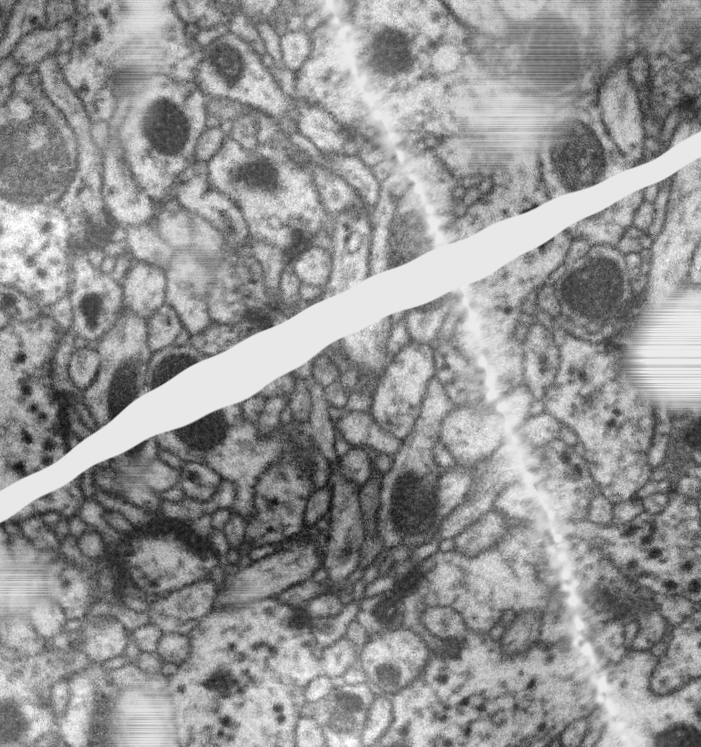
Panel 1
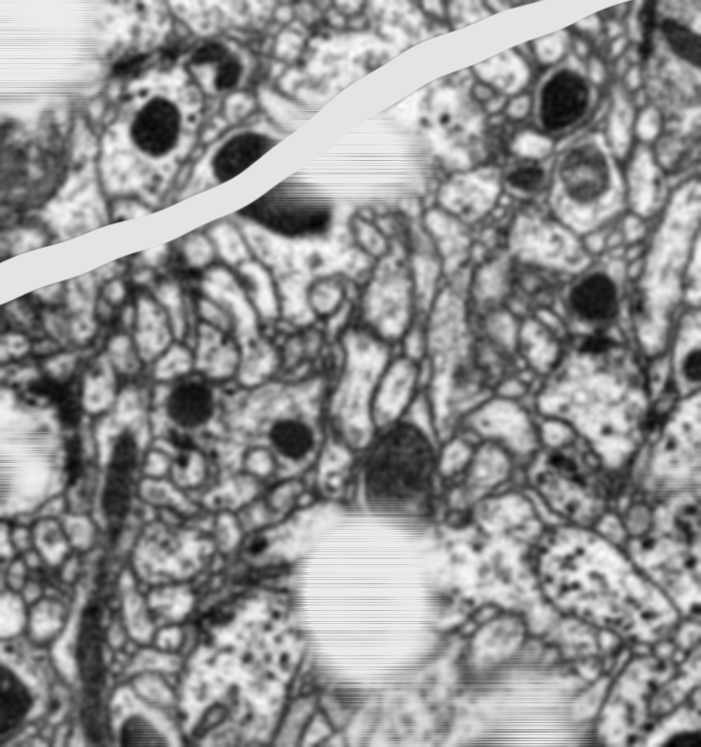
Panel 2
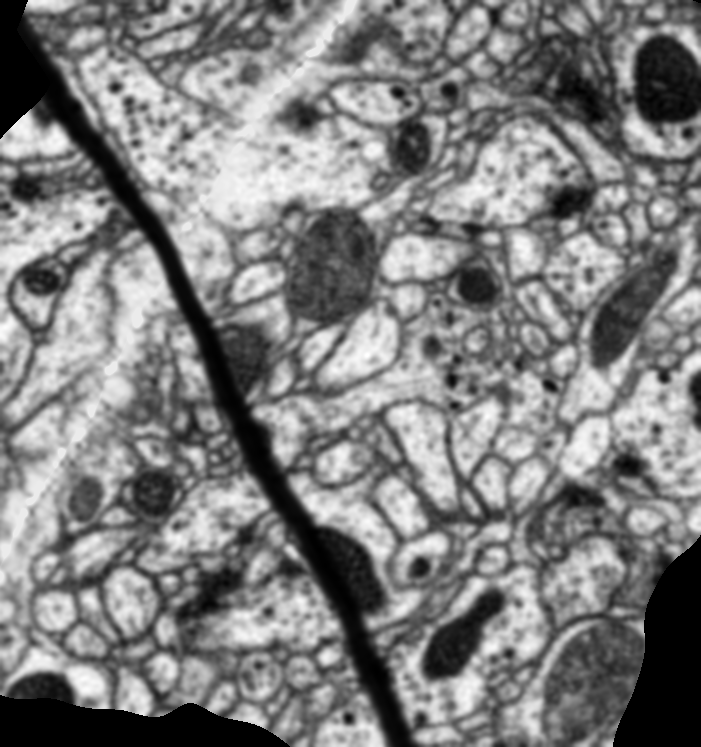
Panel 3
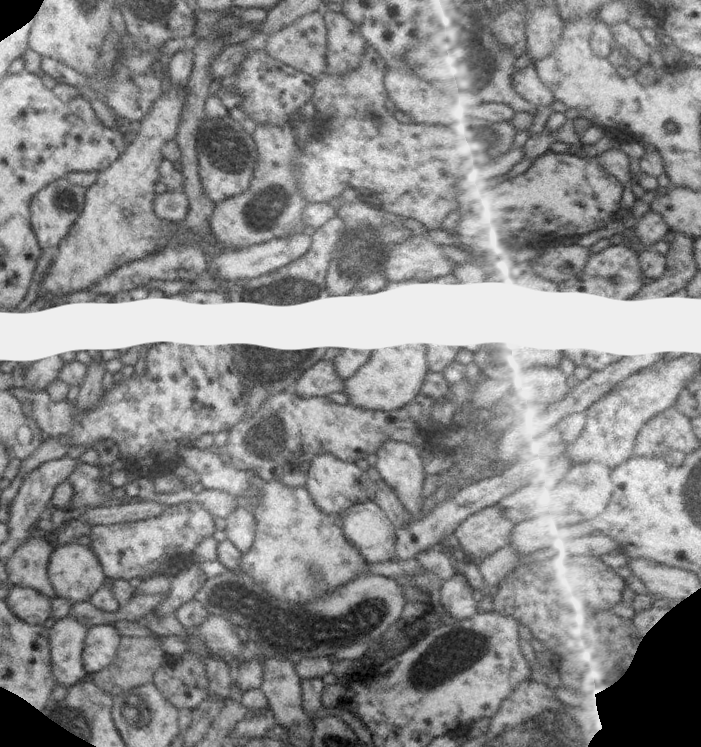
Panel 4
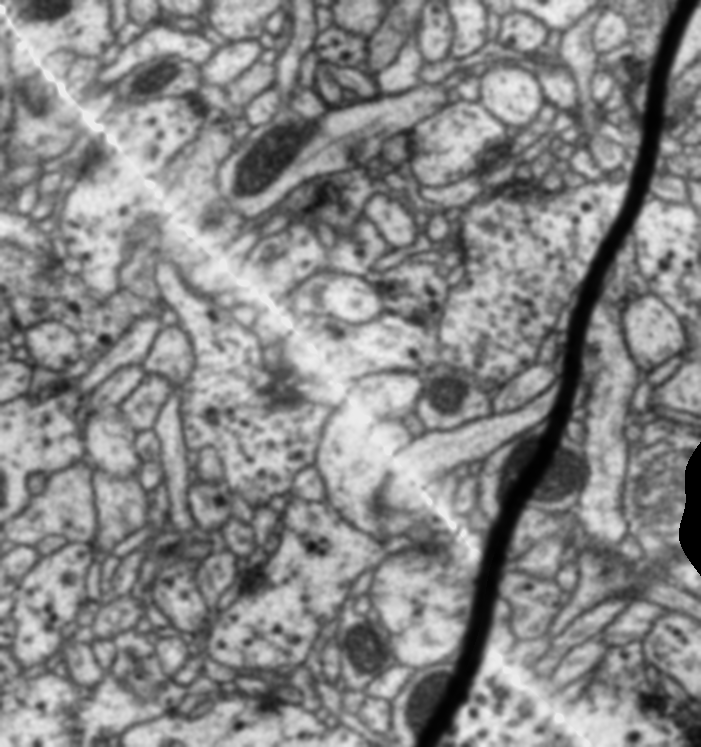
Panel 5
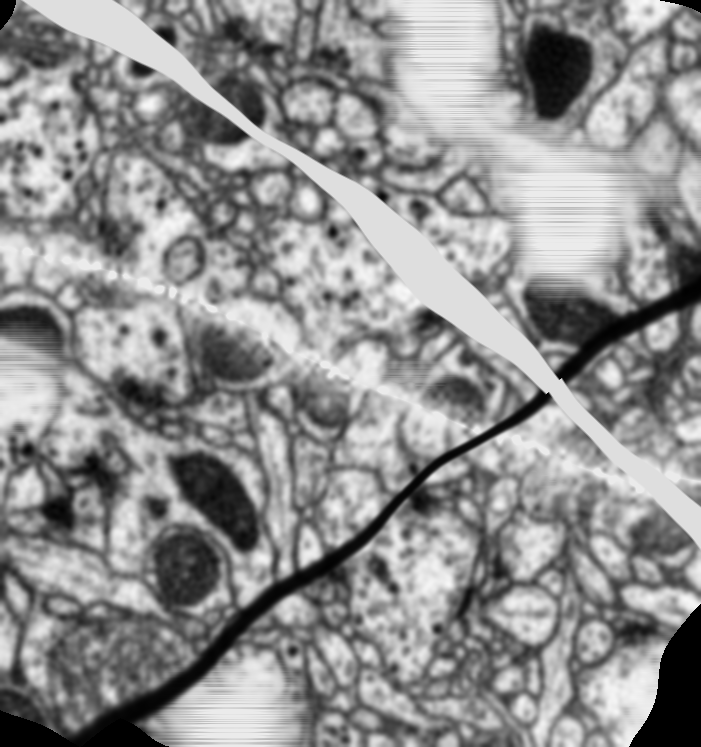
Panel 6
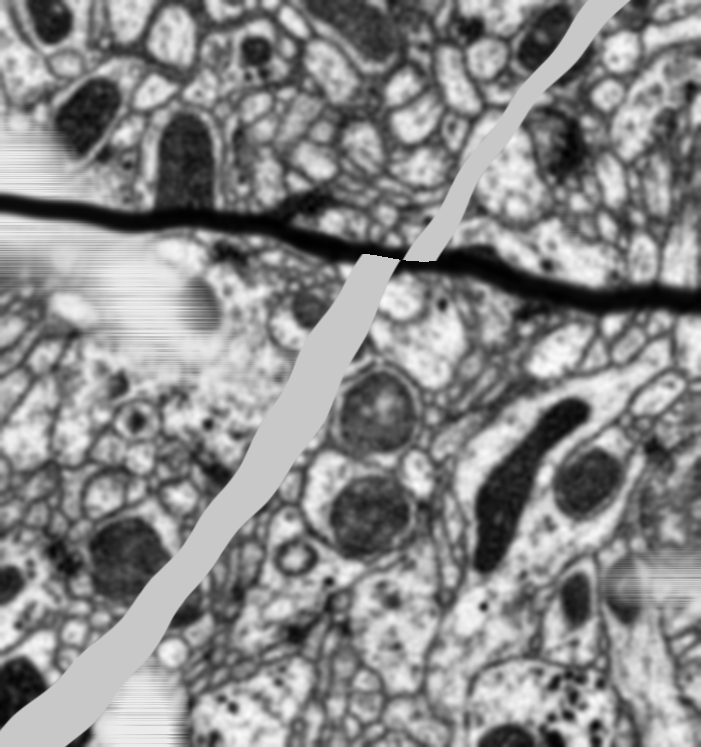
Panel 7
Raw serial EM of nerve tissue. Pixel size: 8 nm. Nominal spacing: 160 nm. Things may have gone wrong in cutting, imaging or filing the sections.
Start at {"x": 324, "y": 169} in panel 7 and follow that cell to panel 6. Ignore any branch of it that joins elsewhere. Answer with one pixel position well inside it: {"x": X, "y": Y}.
{"x": 541, "y": 426}

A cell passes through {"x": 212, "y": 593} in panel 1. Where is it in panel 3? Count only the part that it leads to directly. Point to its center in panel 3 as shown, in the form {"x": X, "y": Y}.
{"x": 610, "y": 228}

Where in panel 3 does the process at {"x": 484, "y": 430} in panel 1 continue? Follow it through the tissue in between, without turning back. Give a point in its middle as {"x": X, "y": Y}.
{"x": 197, "y": 270}

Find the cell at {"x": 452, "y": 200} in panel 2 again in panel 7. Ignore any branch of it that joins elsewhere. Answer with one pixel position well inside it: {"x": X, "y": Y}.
{"x": 428, "y": 168}

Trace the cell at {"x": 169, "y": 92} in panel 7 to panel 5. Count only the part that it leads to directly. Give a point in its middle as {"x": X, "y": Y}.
{"x": 230, "y": 62}

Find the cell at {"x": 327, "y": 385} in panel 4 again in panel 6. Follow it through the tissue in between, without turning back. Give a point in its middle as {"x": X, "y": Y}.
{"x": 324, "y": 401}

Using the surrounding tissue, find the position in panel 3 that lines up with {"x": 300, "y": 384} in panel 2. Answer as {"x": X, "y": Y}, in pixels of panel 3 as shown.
{"x": 401, "y": 392}

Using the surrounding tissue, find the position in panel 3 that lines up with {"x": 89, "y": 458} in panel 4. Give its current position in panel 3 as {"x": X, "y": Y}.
{"x": 132, "y": 458}

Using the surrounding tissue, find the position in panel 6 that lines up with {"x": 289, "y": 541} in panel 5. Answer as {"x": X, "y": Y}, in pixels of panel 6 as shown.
{"x": 220, "y": 255}

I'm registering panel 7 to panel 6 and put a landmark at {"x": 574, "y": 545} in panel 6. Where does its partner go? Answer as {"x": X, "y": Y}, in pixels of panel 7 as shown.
{"x": 414, "y": 110}

